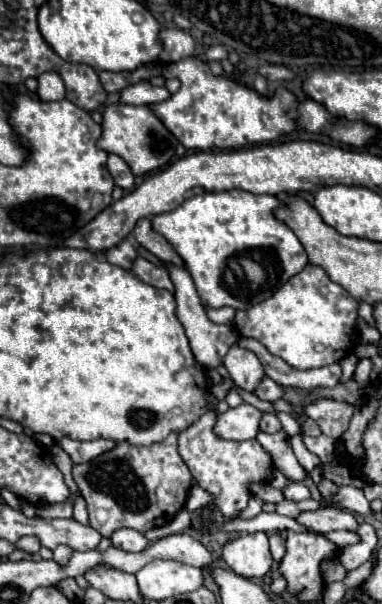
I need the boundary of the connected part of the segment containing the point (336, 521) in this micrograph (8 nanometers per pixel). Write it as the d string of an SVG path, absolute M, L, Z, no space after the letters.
M323 508L323 510L315 510L315 512L301 512L295 520L301 526L305 526L309 532L315 532L315 534L327 534L333 530L355 530L357 532L357 528L359 528L359 524L351 512L333 510L333 508Z

